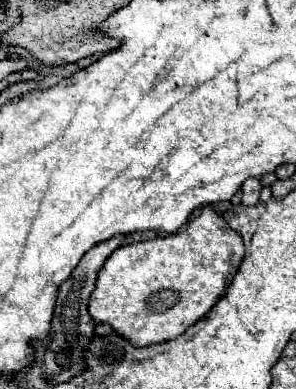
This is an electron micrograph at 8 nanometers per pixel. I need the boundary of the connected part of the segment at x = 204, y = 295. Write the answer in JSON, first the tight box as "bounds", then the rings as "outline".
{"bounds":[89,205,243,347],"outline":[[[211,205],[203,207],[199,217],[187,223],[175,235],[155,237],[147,241],[133,241],[119,247],[99,271],[97,287],[89,301],[89,315],[95,321],[109,323],[119,335],[127,337],[135,347],[147,347],[179,337],[185,329],[195,325],[209,309],[219,301],[225,289],[231,285],[241,261],[243,261],[243,239],[227,225]]]}

